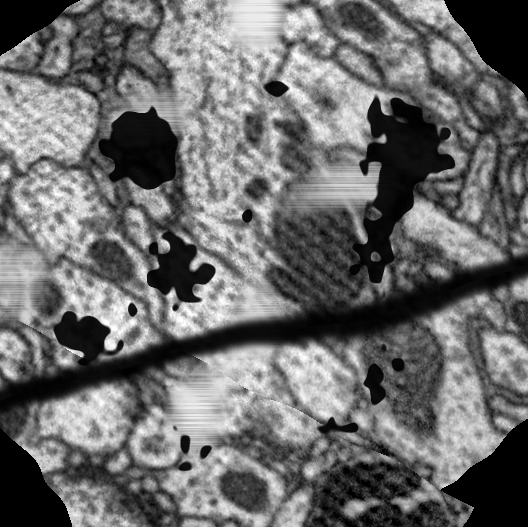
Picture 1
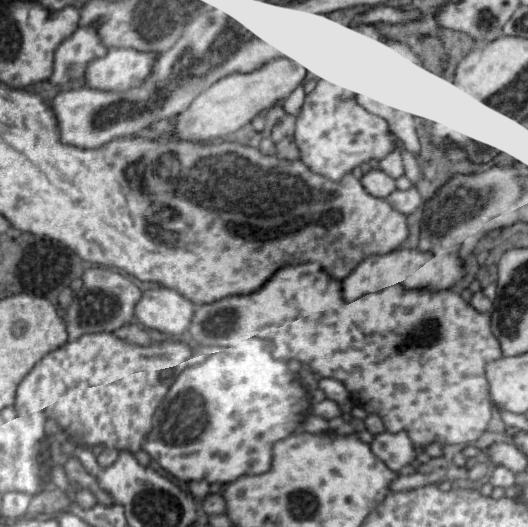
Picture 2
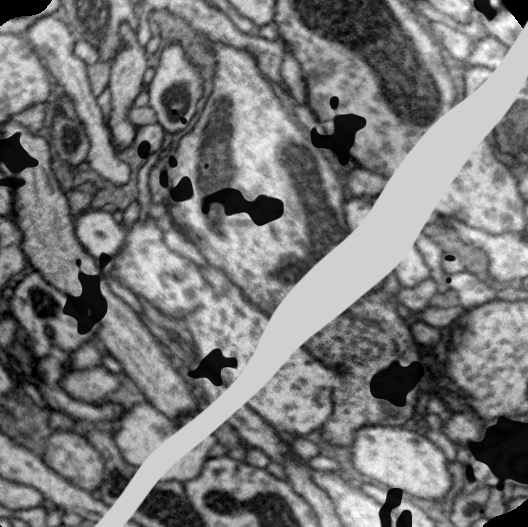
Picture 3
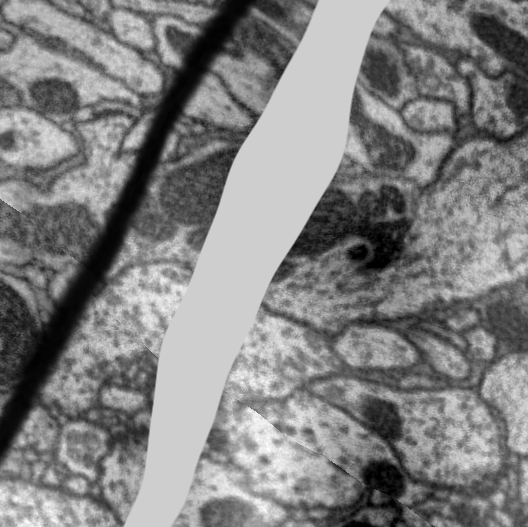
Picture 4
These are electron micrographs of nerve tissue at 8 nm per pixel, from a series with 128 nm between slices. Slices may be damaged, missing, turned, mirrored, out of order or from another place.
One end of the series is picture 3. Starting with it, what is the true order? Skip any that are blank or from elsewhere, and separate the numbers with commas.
3, 1, 4, 2

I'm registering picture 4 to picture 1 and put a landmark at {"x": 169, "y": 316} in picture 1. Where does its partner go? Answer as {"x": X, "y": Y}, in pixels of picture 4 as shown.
{"x": 283, "y": 381}

